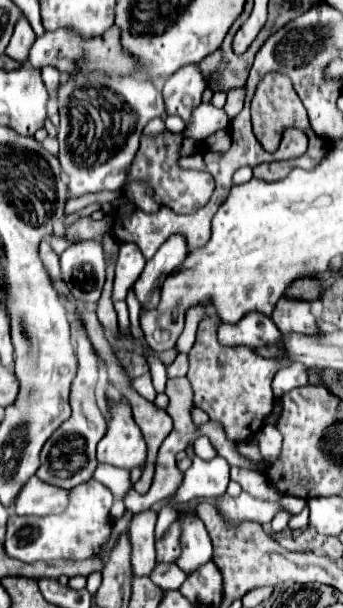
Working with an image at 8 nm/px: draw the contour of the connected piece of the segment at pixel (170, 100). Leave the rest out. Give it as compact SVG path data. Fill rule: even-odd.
M190 64L174 72L164 84L164 102L167 115L180 116L186 126L192 118L192 108L202 102L202 92L206 90L208 80L202 74L198 64Z

